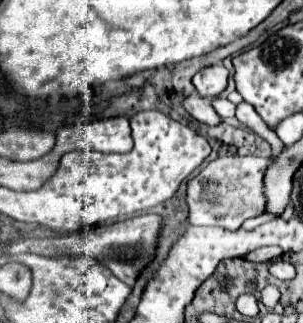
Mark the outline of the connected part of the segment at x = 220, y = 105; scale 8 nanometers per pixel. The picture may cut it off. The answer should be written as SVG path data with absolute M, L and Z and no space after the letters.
M215 97L213 99L213 107L215 107L215 111L219 113L221 119L235 117L235 105L229 99L225 99L225 97Z

